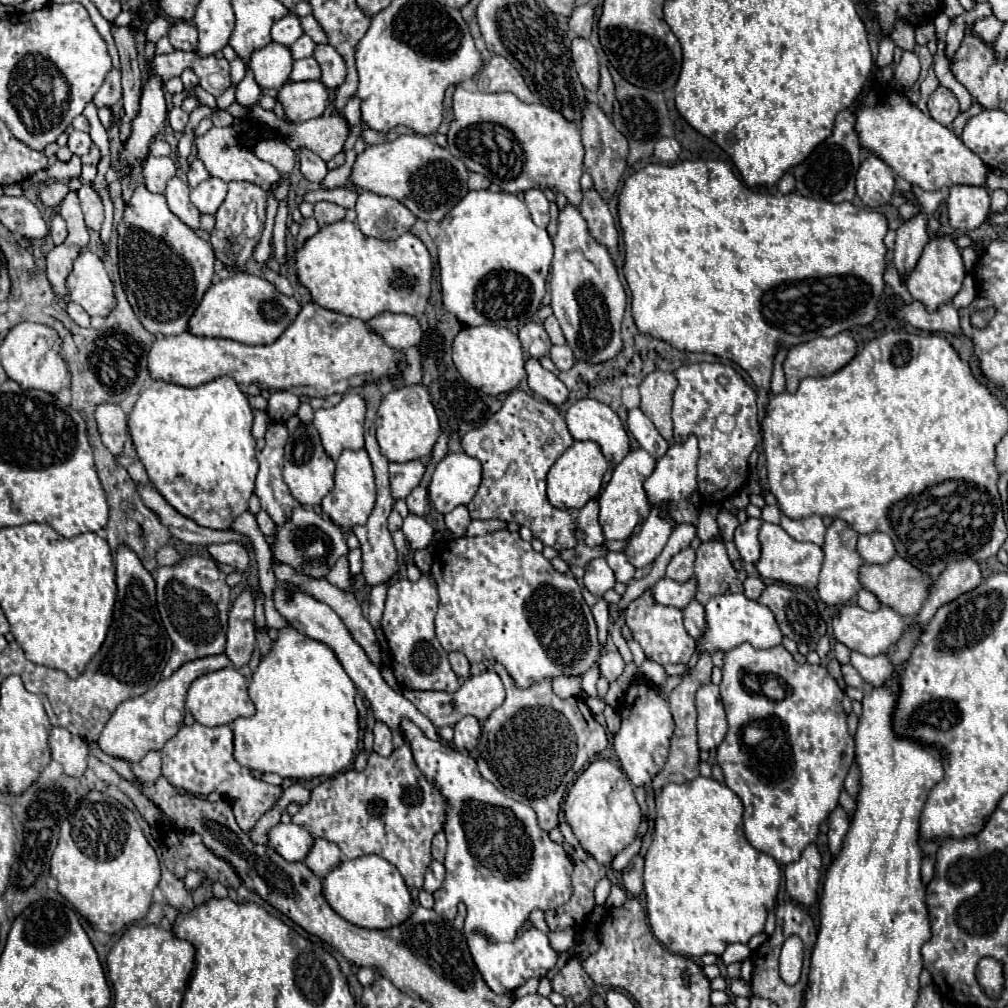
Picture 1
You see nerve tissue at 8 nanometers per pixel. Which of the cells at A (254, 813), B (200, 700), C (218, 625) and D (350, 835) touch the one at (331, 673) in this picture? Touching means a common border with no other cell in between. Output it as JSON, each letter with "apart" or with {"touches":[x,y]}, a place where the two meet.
{"A":{"touches":[233,750]},"B":{"touches":[253,705]},"C":"apart","D":{"touches":[334,774]}}

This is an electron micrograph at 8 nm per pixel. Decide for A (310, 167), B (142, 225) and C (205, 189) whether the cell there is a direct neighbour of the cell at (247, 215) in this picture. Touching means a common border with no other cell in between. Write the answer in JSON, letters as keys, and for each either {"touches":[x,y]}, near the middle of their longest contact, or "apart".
{"A":"apart","B":{"touches":[213,251]},"C":{"touches":[223,200]}}

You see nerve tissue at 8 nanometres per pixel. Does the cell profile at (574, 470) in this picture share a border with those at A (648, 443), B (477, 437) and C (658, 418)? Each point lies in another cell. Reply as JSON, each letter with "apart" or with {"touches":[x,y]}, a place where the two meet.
{"A":"apart","B":{"touches":[546,480]},"C":"apart"}

